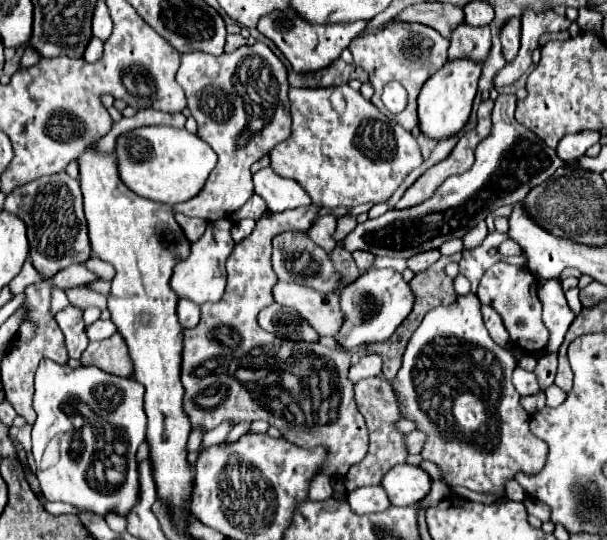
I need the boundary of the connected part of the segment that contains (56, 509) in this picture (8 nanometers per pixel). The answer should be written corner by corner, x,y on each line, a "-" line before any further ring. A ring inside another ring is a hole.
45,503
45,509
53,515
61,515
61,513
81,513
83,509
73,509
73,505
65,505
65,503

